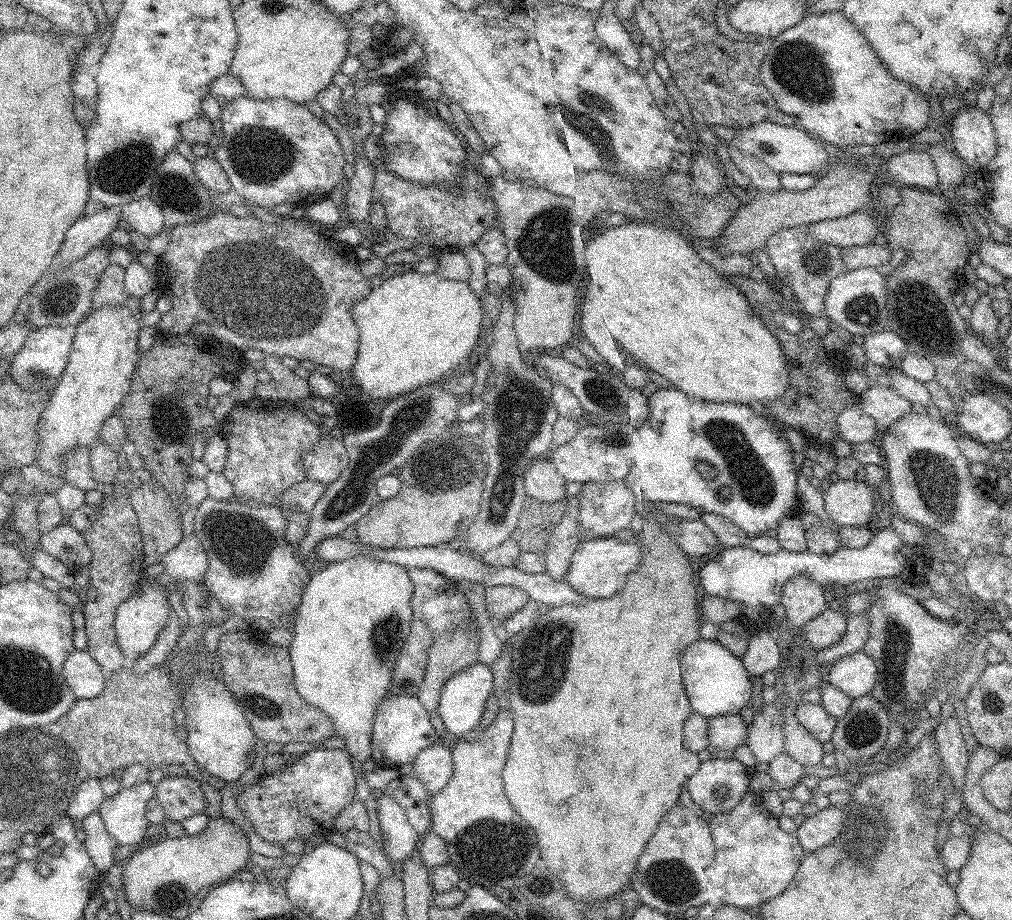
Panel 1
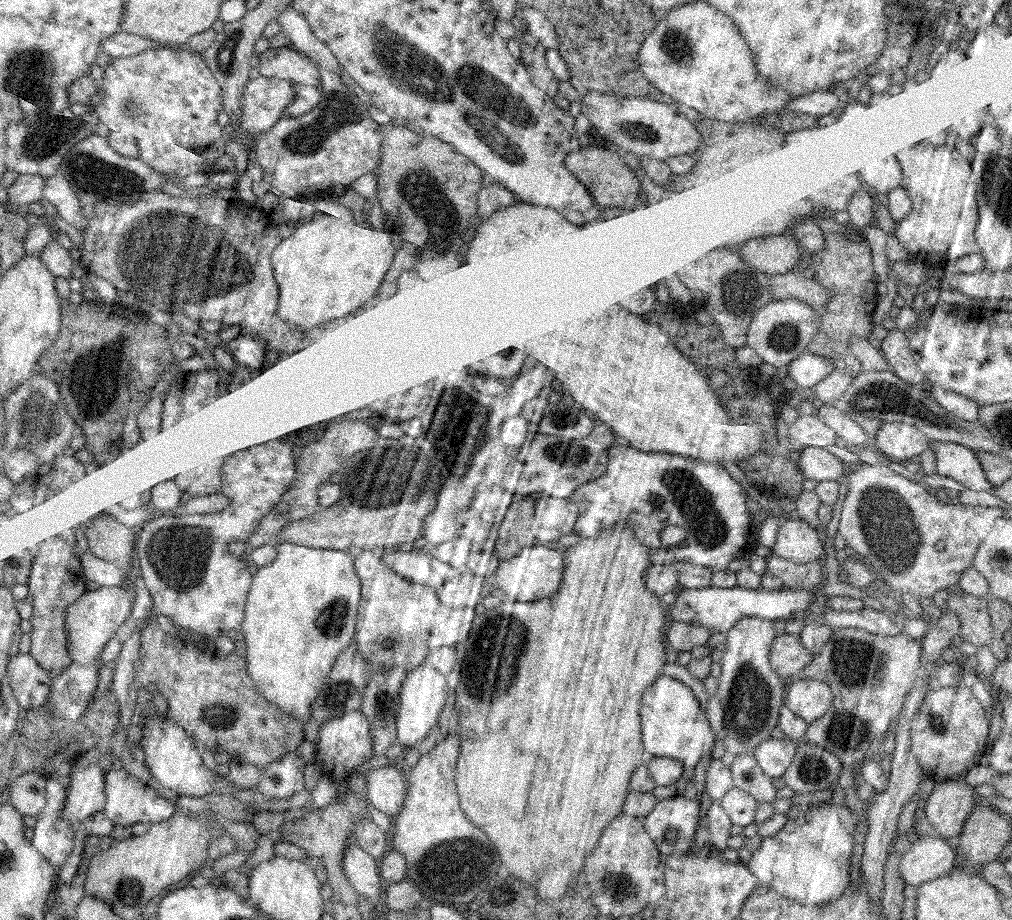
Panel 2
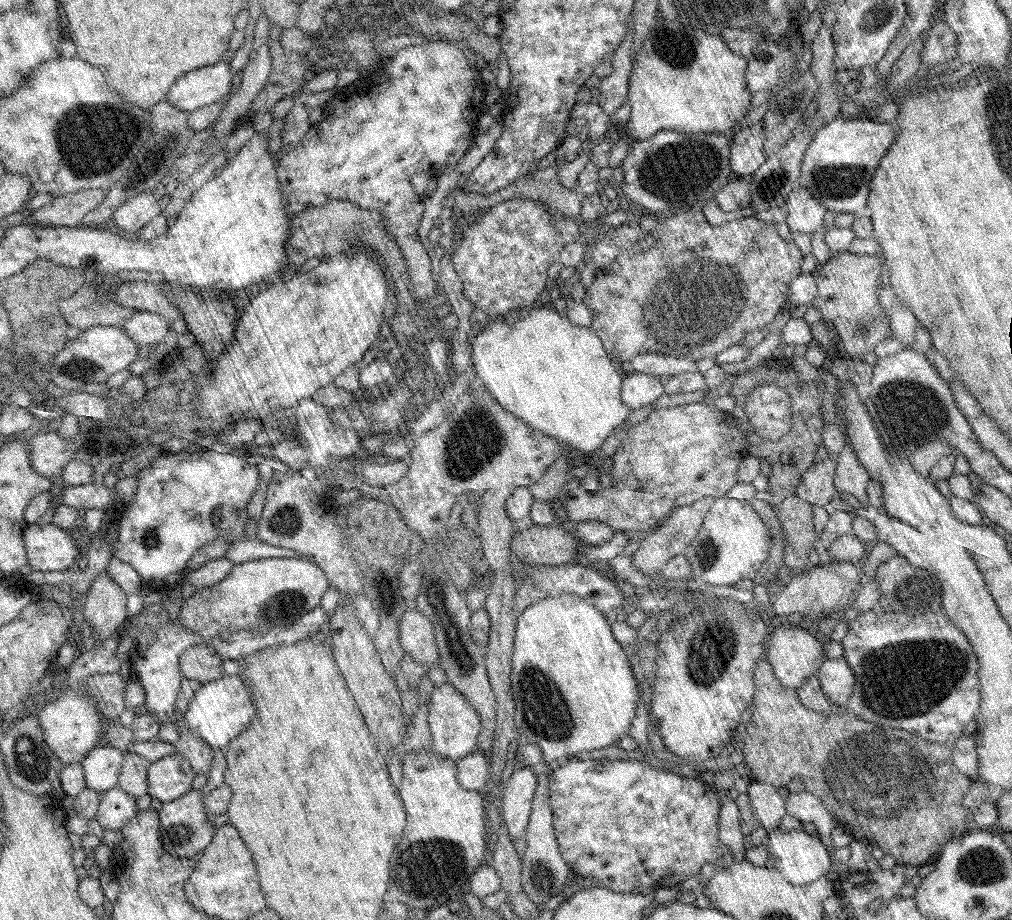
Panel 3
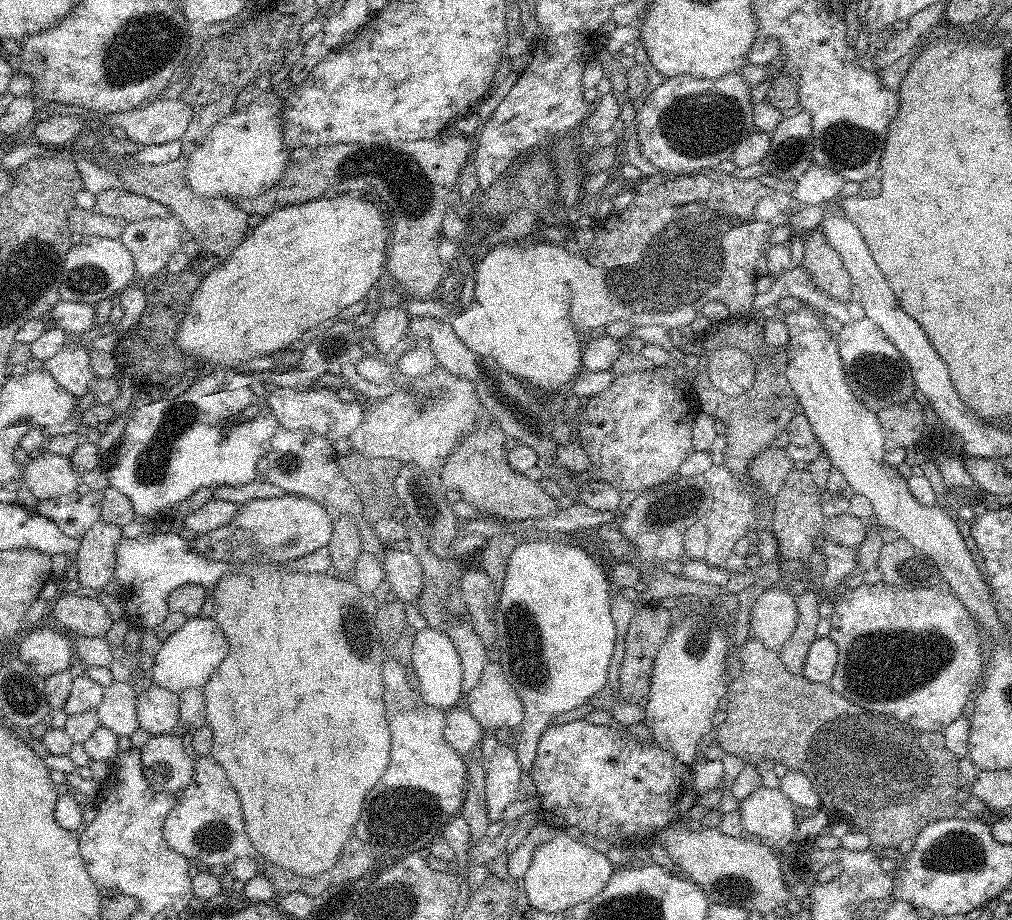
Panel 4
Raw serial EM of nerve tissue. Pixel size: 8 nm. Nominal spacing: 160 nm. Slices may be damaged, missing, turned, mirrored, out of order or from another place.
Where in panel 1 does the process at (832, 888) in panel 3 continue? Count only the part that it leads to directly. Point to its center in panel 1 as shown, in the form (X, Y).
(164, 878)

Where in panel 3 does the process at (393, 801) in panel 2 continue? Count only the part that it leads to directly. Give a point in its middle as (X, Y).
(471, 772)

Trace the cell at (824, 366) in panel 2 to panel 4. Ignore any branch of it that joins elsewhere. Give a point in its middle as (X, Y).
(74, 319)

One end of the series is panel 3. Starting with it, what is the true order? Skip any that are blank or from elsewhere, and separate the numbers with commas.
3, 4, 1, 2

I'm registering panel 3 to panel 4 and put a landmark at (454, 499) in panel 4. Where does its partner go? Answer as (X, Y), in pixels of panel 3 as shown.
(452, 546)

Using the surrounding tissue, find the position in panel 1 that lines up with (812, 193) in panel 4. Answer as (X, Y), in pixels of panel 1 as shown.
(147, 216)

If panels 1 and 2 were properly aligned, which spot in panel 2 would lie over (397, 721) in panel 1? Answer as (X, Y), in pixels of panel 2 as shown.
(343, 734)

